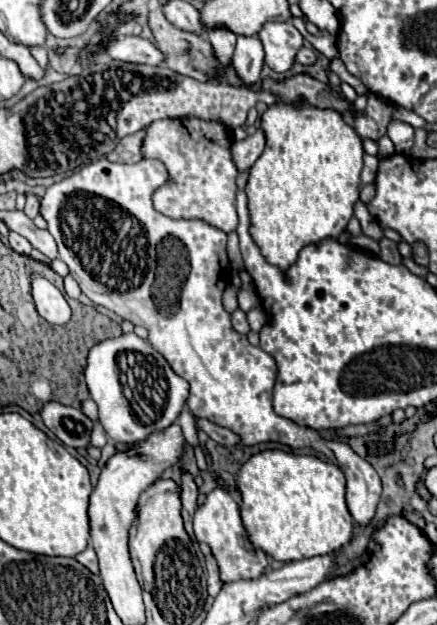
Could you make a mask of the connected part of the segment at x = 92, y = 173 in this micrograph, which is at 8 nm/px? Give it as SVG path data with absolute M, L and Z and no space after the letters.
M101 158L83 166L79 172L63 178L61 182L49 186L41 200L41 206L49 232L59 246L61 260L69 266L71 276L81 286L81 292L89 296L95 304L99 304L99 298L105 296L107 298L105 308L119 314L123 320L131 320L133 324L141 324L149 330L151 346L169 362L175 374L179 374L189 382L191 390L189 390L187 406L197 418L205 418L217 426L229 428L241 438L241 444L245 446L279 442L289 448L313 446L317 452L323 452L329 458L329 462L333 462L345 472L347 508L353 520L365 526L373 518L381 496L381 480L377 472L367 460L361 460L361 456L357 456L347 444L321 440L315 430L301 428L295 422L275 414L271 406L271 396L277 378L277 364L273 356L263 352L259 346L255 348L249 344L249 354L247 354L247 336L233 330L231 316L221 306L221 296L230 282L229 274L232 270L225 252L227 234L199 220L171 220L159 214L151 204L151 194L165 180L167 180L167 170L159 160L141 160L137 164L115 164Z

